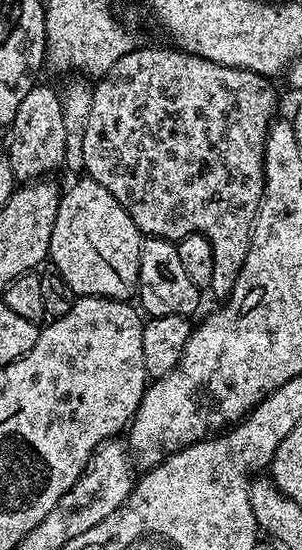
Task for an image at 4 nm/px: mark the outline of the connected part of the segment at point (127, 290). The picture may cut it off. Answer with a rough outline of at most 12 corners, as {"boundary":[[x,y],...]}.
{"boundary":[[101,187],[59,199],[50,264],[79,297],[139,292],[141,234]]}

